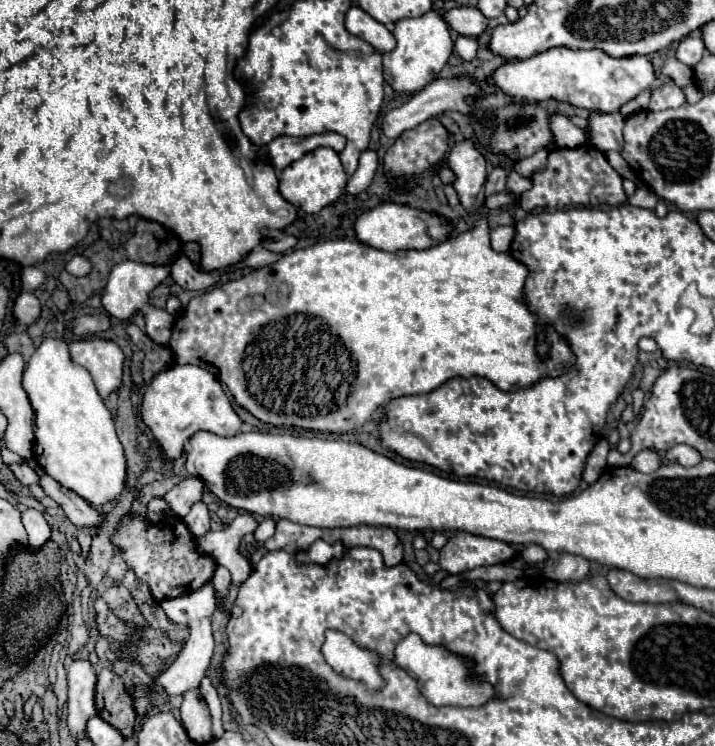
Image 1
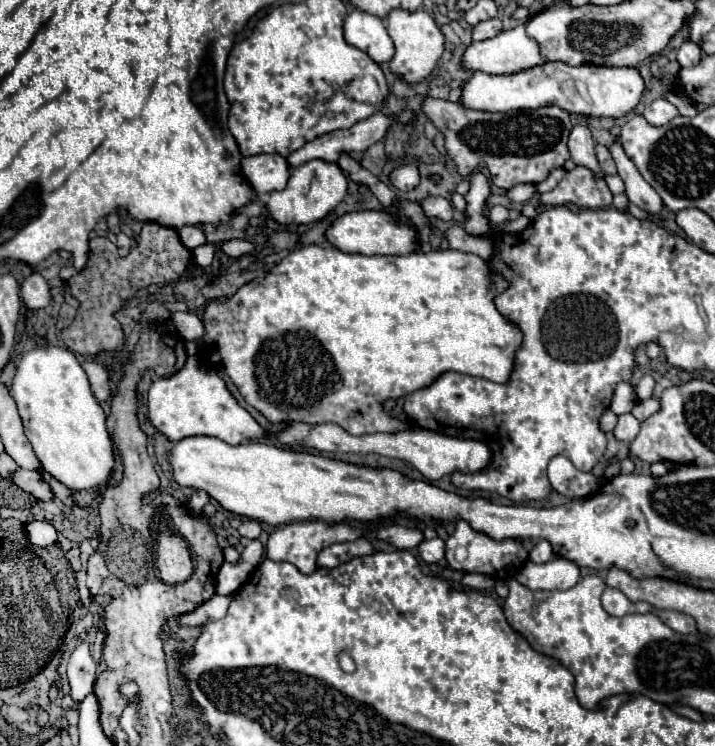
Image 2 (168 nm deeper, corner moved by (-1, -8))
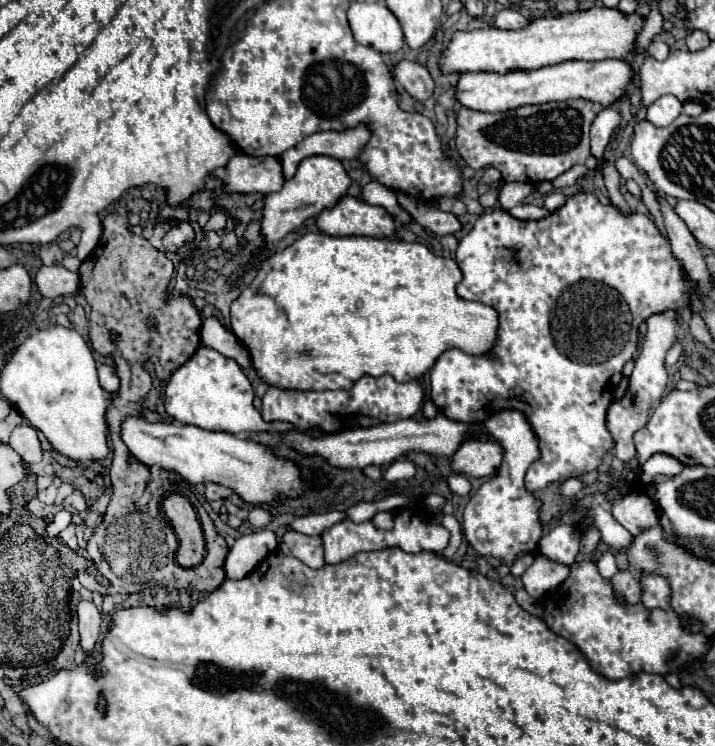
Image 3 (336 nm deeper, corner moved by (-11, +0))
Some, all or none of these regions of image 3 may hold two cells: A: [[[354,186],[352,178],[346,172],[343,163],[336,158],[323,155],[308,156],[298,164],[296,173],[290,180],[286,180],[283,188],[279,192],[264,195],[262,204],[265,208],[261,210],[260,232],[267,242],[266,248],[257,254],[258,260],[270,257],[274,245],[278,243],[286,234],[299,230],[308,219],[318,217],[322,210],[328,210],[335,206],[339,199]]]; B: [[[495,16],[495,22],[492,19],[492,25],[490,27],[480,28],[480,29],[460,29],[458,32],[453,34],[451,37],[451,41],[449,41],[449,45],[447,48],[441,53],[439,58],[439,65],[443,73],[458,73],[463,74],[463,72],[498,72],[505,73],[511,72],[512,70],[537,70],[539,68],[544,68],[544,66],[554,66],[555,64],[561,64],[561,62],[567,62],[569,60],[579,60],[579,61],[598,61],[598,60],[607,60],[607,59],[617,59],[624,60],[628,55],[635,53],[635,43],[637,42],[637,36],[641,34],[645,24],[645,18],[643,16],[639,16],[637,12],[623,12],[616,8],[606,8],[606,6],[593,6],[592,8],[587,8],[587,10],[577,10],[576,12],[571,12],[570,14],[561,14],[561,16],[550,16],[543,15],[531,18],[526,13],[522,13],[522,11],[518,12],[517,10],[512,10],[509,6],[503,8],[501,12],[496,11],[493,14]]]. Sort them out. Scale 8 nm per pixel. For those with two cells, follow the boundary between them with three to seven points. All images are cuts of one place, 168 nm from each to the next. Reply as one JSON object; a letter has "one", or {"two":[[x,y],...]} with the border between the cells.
{"A":"one","B":{"two":[[531,18],[525,25],[516,29],[501,29],[492,26]]}}

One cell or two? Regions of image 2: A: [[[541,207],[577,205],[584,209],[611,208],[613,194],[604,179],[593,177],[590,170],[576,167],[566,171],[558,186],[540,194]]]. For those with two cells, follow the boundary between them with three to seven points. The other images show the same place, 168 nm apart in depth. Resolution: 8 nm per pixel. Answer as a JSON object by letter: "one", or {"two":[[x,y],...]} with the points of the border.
{"A":"one"}

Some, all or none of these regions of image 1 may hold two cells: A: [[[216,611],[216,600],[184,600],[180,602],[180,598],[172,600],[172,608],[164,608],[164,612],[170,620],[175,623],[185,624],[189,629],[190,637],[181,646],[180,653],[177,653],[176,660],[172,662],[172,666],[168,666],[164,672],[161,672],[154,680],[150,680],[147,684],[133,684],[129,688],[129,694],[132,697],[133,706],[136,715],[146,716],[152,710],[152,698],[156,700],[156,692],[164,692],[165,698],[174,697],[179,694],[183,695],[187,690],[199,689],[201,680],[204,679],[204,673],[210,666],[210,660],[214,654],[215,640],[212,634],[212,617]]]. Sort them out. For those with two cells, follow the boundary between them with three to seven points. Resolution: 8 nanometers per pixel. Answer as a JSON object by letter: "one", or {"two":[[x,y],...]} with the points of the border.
{"A":"one"}

